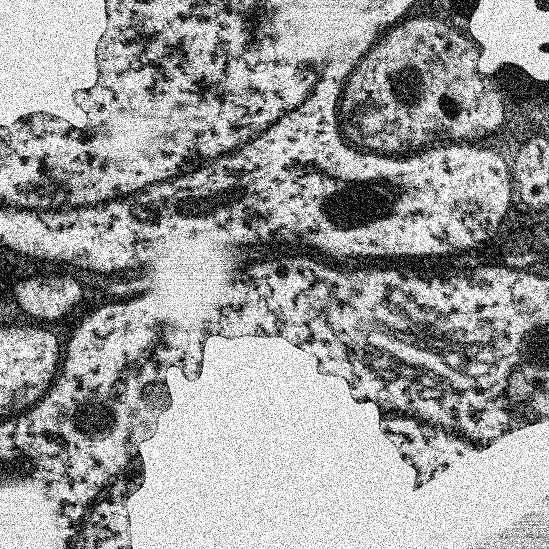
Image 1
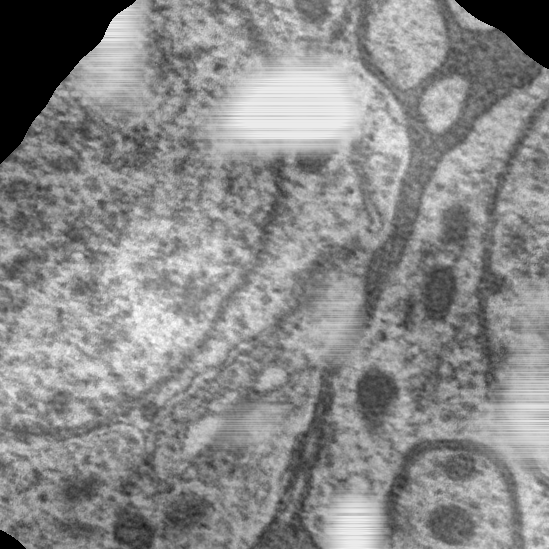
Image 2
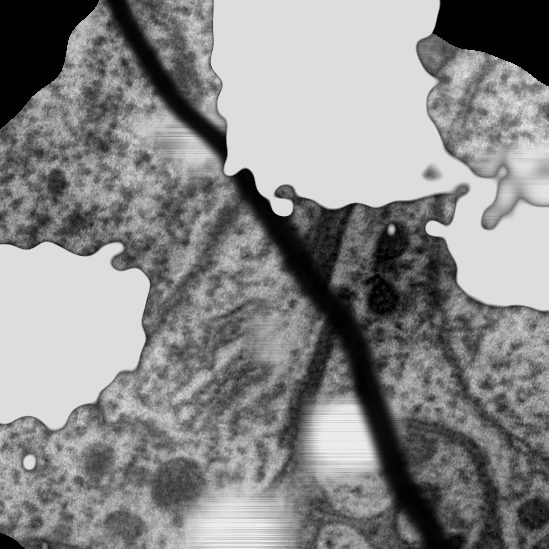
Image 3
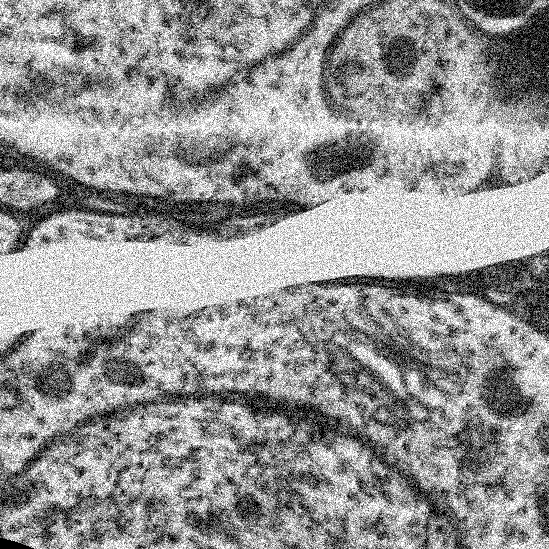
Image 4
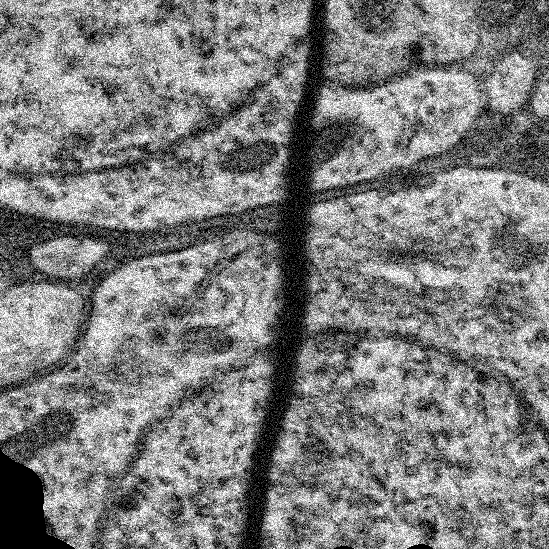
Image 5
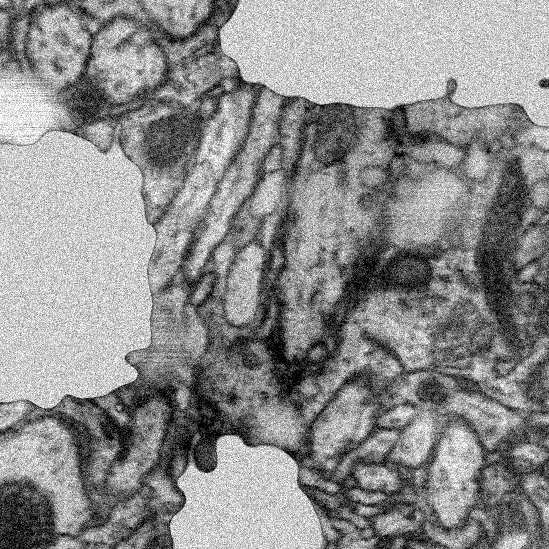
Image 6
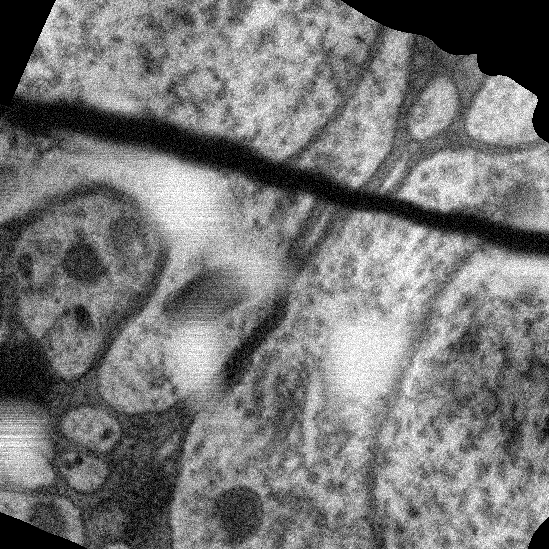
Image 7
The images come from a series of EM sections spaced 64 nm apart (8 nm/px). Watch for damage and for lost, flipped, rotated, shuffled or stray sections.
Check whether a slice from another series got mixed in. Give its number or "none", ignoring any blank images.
6

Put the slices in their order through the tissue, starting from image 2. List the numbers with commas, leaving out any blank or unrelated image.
2, 5, 4, 1, 7, 3

